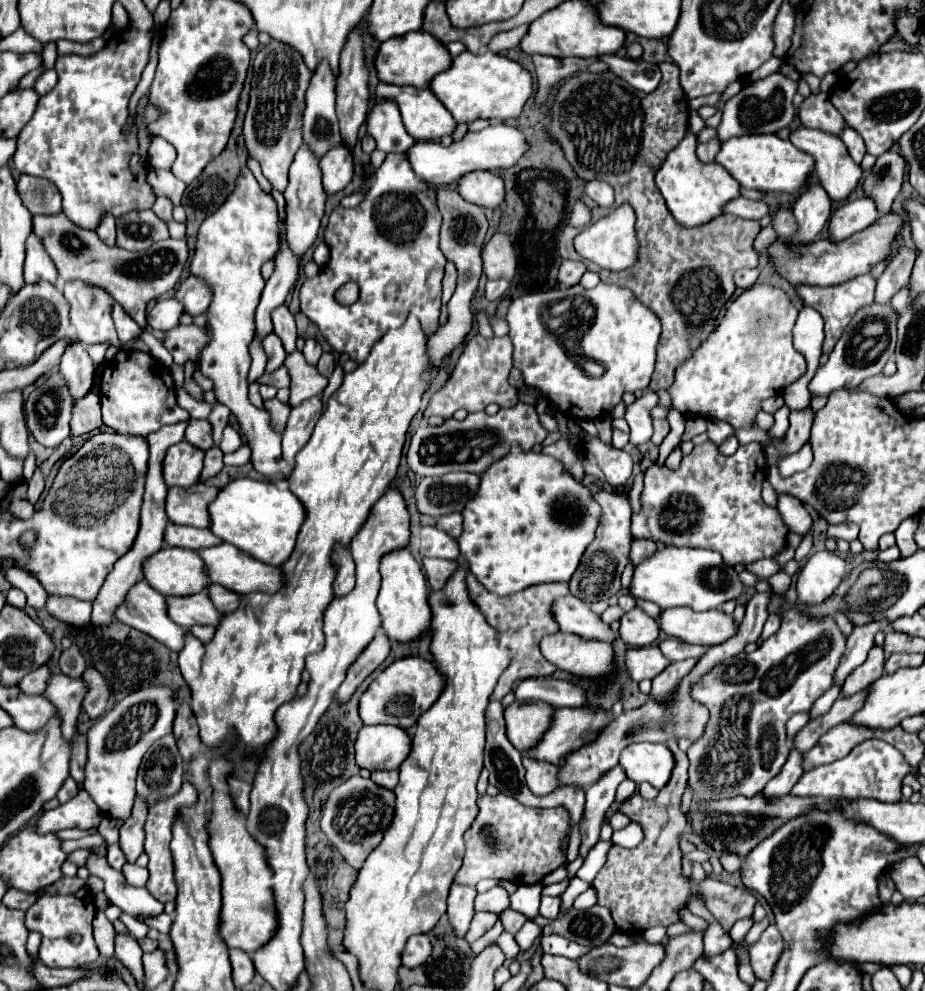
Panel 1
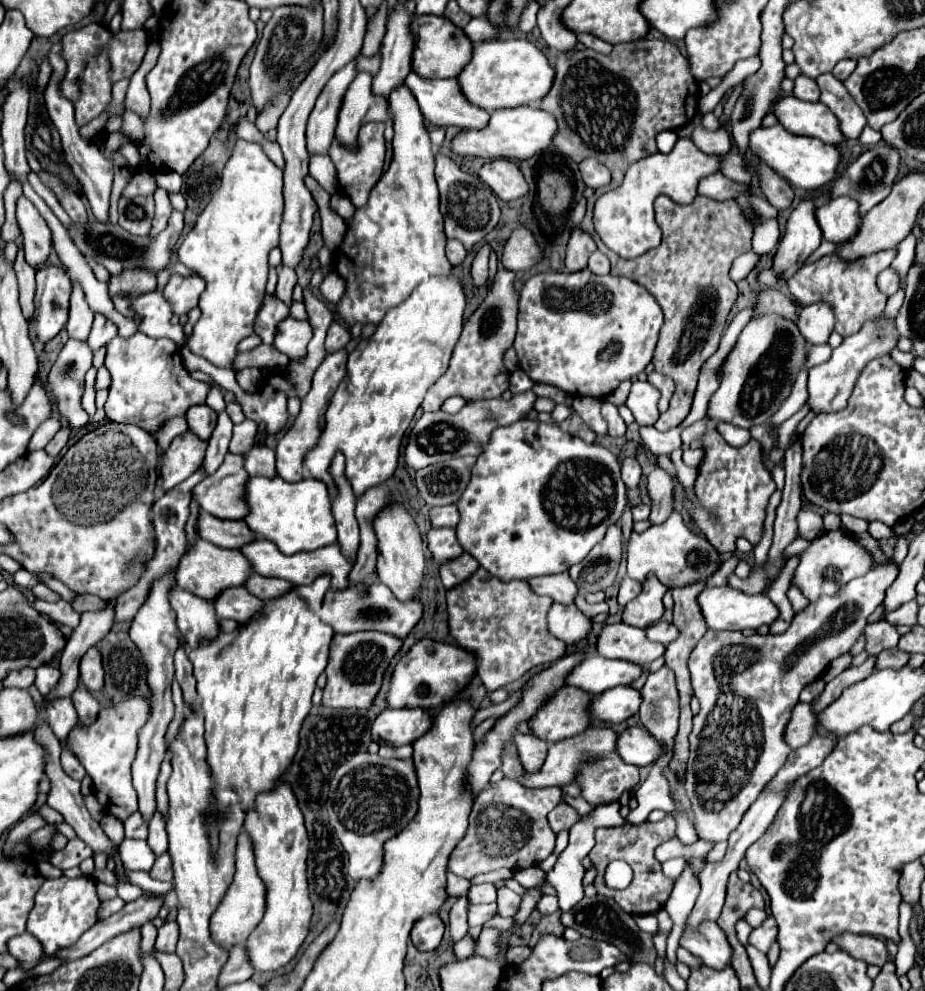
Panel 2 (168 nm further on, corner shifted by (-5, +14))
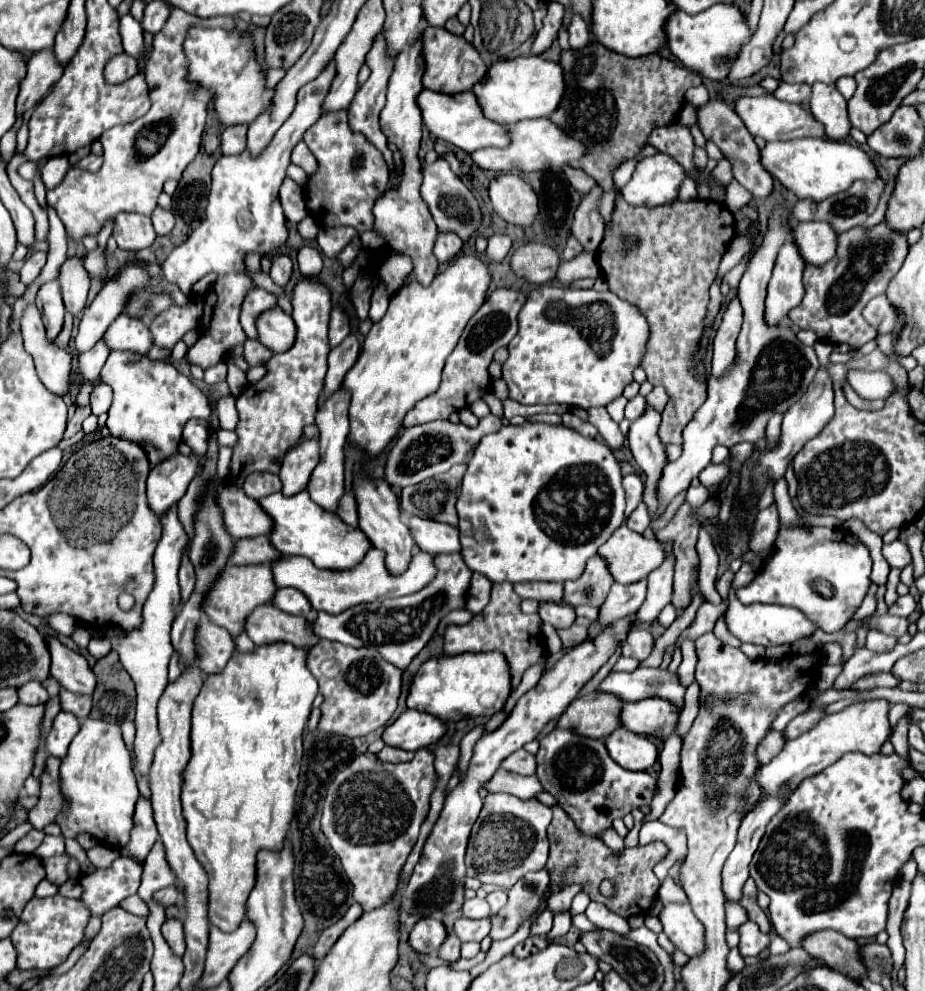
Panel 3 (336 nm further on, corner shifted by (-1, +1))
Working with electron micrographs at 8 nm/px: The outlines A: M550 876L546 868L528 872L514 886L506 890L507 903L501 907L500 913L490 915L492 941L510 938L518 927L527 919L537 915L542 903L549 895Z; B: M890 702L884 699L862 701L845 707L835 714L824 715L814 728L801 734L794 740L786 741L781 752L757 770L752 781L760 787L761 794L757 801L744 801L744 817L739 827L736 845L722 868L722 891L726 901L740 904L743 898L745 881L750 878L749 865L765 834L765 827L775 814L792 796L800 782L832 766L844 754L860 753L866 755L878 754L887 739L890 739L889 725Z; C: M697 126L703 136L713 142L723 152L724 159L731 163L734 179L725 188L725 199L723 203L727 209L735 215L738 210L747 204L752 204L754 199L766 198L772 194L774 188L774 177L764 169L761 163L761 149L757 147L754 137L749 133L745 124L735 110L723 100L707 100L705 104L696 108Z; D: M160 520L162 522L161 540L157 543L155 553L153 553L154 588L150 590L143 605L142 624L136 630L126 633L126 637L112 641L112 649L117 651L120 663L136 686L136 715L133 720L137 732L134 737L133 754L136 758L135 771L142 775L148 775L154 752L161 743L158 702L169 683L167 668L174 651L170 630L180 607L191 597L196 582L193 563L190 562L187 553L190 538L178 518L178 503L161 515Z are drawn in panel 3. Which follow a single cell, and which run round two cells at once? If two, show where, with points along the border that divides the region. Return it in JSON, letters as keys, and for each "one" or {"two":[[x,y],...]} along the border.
{"A":"one","B":{"two":[[783,803],[776,796],[767,797],[744,815]]},"C":{"two":[[734,179],[751,194],[753,199]]},"D":{"two":[[186,552],[182,555],[177,571],[180,606]]}}

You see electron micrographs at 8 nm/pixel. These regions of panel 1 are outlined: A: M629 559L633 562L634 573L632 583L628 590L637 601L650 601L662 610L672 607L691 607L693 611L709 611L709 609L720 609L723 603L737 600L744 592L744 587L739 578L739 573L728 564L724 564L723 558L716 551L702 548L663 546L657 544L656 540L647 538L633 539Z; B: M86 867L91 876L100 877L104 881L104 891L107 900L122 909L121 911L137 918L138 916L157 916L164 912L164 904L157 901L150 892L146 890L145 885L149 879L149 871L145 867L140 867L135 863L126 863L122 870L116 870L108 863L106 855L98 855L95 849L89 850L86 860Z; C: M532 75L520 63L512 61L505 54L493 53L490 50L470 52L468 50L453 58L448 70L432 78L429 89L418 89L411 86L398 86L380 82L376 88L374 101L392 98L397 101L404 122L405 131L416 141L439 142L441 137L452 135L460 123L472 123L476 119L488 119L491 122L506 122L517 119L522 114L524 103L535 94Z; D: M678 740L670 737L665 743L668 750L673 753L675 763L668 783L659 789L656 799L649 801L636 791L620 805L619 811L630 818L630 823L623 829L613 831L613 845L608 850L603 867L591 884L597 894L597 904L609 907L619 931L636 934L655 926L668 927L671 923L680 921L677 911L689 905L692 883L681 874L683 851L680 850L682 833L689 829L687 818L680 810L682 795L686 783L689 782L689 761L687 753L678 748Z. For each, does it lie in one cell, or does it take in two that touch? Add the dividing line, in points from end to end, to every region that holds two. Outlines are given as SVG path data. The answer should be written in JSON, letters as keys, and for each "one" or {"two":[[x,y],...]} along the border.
{"A":{"two":[[660,546],[647,555],[634,566]]},"B":{"two":[[121,870],[123,877],[128,883],[135,887],[144,888]]},"C":{"two":[[429,88],[443,106],[458,123]]},"D":{"two":[[630,820],[641,824],[644,834],[642,840],[635,847],[613,844]]}}

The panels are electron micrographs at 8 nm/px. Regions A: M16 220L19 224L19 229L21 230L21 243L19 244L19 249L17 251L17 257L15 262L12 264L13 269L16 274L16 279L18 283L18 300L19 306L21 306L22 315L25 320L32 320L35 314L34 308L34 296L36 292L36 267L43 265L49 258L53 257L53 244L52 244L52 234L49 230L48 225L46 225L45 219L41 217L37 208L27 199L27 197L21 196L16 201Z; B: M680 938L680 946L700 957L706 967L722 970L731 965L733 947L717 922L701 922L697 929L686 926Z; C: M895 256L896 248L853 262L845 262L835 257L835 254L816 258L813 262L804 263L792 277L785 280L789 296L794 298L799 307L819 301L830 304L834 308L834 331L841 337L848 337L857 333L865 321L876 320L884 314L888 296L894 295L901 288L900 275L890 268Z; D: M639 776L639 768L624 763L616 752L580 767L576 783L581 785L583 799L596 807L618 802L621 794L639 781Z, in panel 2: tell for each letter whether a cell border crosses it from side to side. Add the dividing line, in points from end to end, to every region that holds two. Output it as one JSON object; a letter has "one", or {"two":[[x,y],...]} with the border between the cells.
{"A":{"two":[[21,243],[24,258],[34,268]]},"B":"one","C":{"two":[[889,268],[885,268],[876,277],[875,281],[876,286],[887,296]]},"D":"one"}

